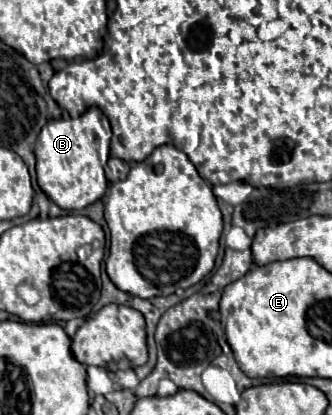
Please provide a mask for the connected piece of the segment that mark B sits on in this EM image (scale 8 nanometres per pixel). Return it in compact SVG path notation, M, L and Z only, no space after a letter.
M96 107L76 119L54 119L46 123L36 141L36 181L40 189L64 211L84 209L102 199L108 189L104 167L100 163L100 141L110 139L110 124Z

